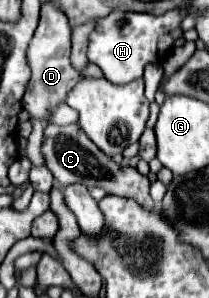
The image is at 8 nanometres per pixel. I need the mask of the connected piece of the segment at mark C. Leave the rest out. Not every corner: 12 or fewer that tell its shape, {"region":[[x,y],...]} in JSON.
{"region":[[49,124],[43,156],[63,186],[99,186],[147,208],[151,180],[119,166],[79,124]]}

